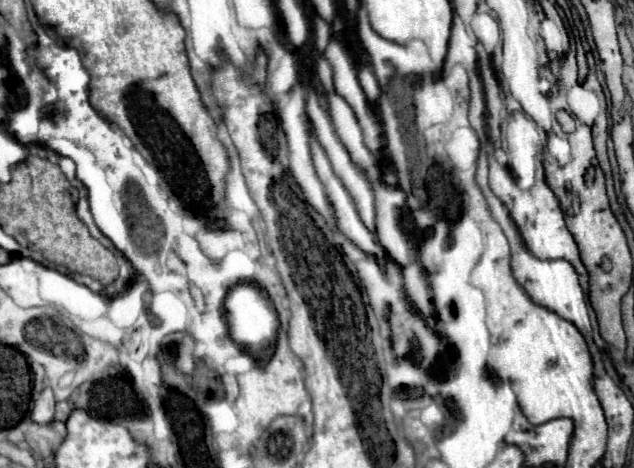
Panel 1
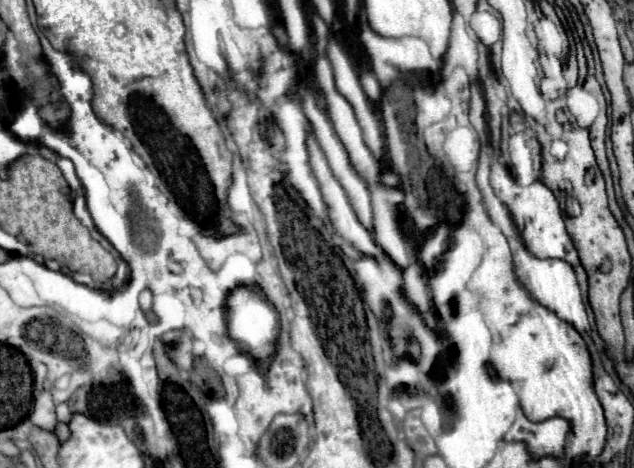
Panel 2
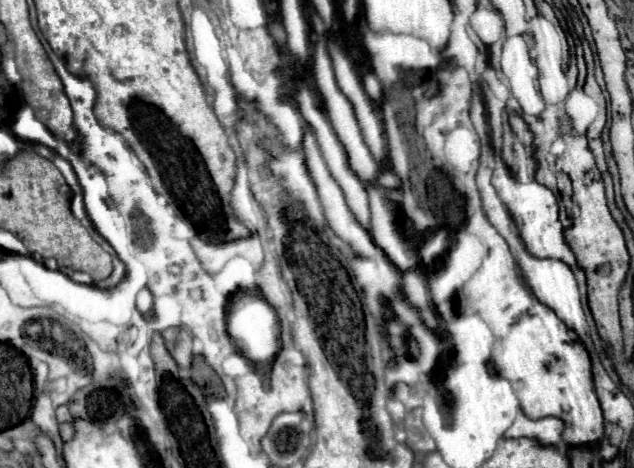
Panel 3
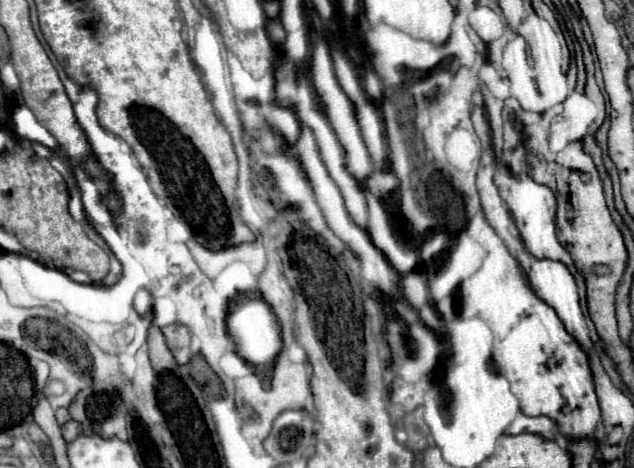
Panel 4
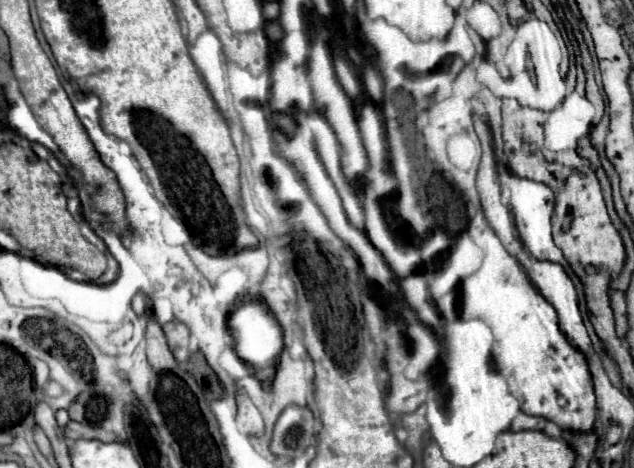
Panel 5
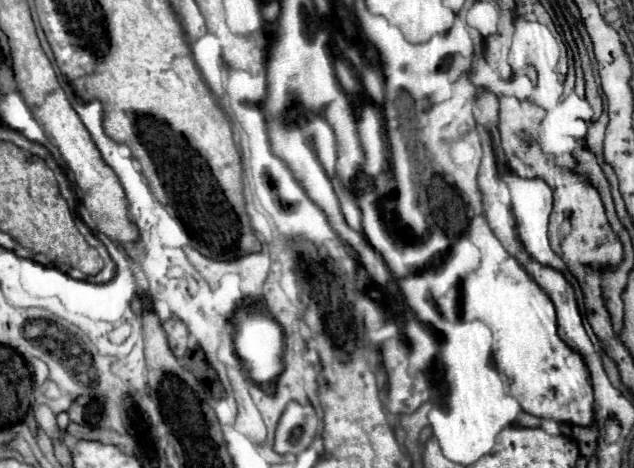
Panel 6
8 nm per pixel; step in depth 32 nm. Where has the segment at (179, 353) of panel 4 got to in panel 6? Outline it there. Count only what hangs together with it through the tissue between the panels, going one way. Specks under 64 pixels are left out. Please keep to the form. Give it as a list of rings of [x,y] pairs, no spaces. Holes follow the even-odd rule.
[[[172,318],[172,320],[164,322],[164,330],[168,334],[168,342],[170,342],[172,348],[176,348],[176,346],[180,346],[188,340],[188,328],[178,318]]]

